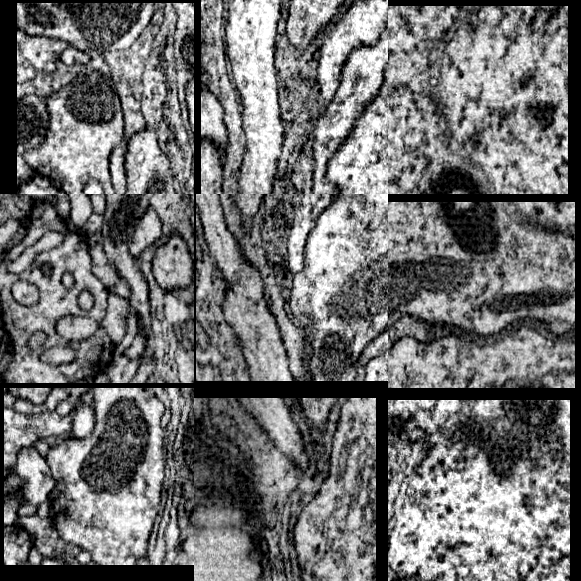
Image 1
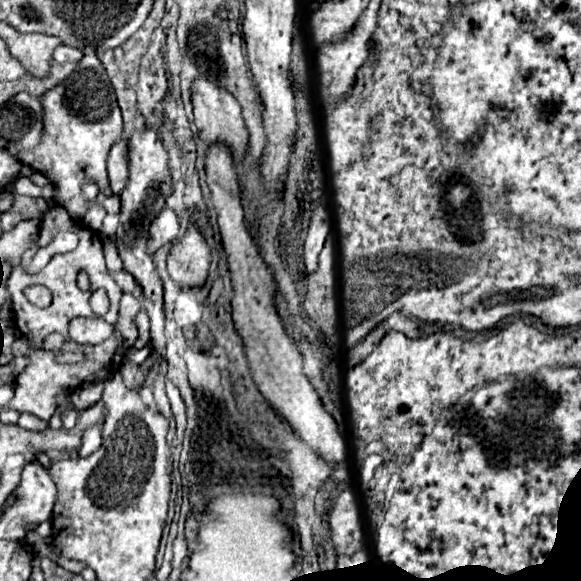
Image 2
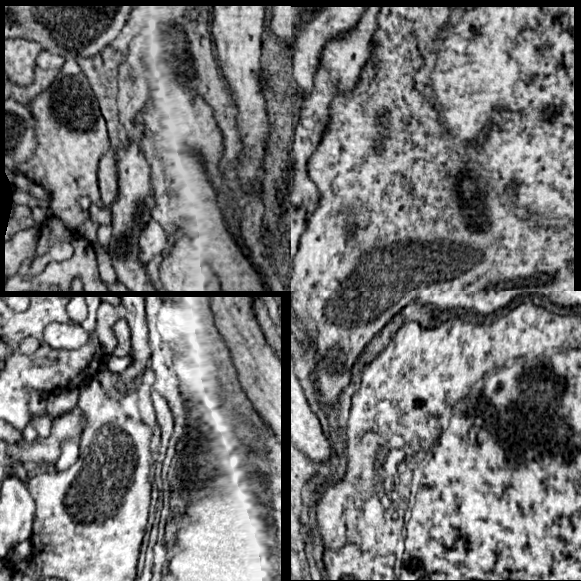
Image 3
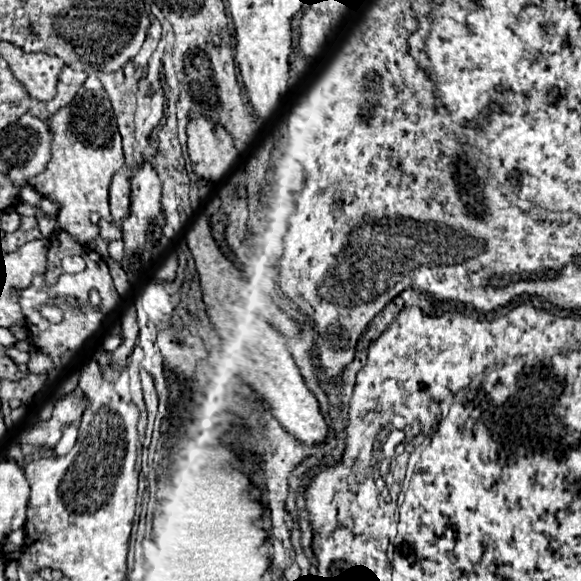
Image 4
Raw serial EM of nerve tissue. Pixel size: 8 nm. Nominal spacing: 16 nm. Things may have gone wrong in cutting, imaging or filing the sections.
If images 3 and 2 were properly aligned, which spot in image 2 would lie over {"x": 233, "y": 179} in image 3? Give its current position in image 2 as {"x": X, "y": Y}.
{"x": 258, "y": 176}

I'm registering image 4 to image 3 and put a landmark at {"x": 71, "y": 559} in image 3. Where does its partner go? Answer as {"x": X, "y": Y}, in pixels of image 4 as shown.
{"x": 65, "y": 549}

